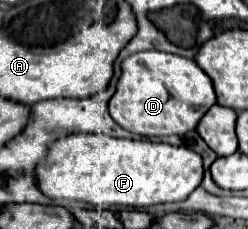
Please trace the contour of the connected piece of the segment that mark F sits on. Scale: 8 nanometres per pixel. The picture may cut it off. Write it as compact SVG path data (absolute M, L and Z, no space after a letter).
M70 134L56 140L46 158L36 166L34 176L36 184L48 198L66 198L66 200L82 200L94 204L102 210L110 206L132 206L132 208L148 208L152 204L162 202L180 202L186 200L188 194L200 184L204 174L202 158L184 146L170 146L162 142L150 140L122 140L110 138L106 134Z

